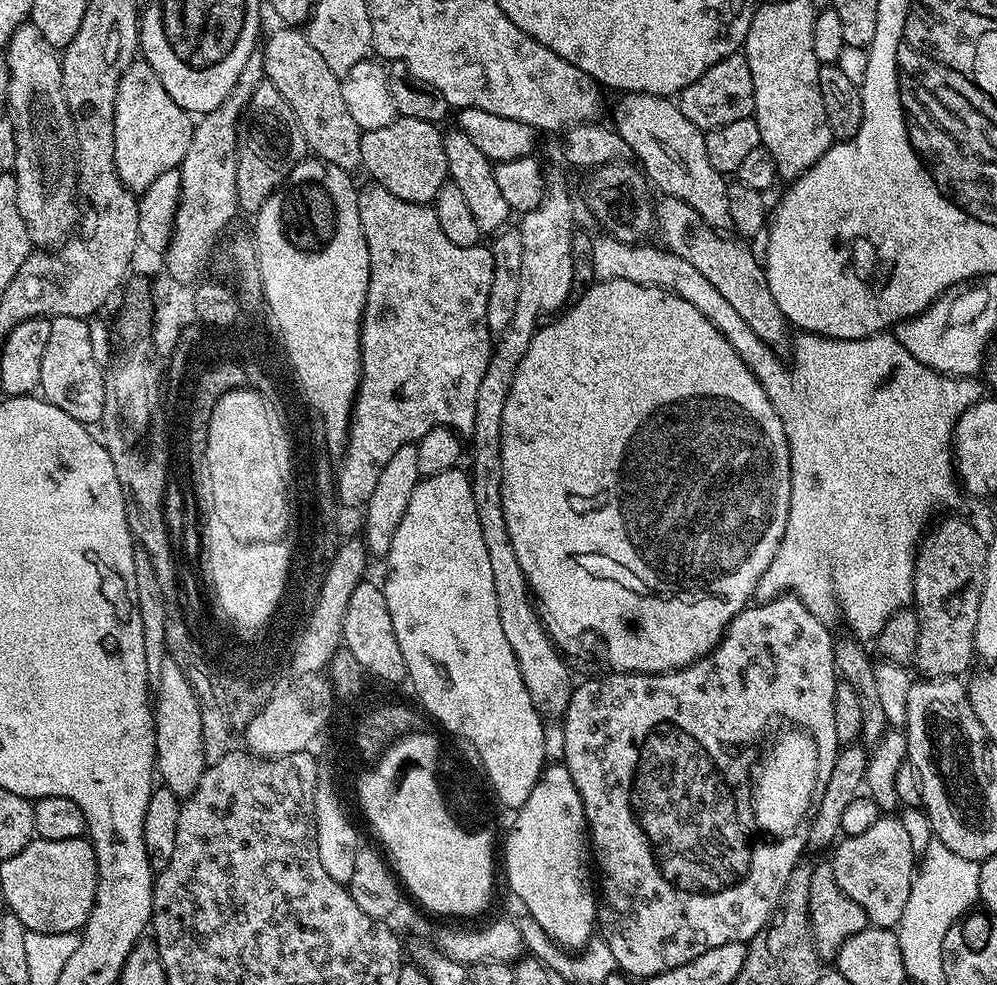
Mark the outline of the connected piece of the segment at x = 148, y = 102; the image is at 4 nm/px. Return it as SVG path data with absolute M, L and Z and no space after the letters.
M133 62L118 82L114 102L114 166L118 178L130 191L145 192L158 174L179 168L186 158L193 127L193 117L166 94L155 70L146 62Z

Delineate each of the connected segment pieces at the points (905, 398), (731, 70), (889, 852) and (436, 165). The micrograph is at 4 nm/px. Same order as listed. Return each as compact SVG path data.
M600 234L600 237L597 235L592 241L592 261L594 262L596 280L629 280L639 284L649 284L655 288L666 288L669 292L677 292L682 298L686 298L686 302L690 302L690 306L694 306L696 310L702 310L702 314L706 314L708 321L725 336L730 342L730 346L734 346L734 350L742 358L742 362L746 362L748 369L756 375L758 382L766 390L778 418L782 418L782 426L786 430L788 449L790 450L790 470L792 471L786 534L778 546L778 554L774 554L774 562L770 562L766 574L762 574L755 595L761 601L765 601L775 600L776 597L789 592L799 598L802 606L806 606L806 610L810 610L810 614L814 614L819 620L825 622L831 621L831 616L835 614L837 600L840 603L840 612L844 615L845 622L852 627L851 635L856 638L865 638L864 636L875 638L885 622L895 612L907 608L913 603L912 575L916 565L916 549L920 547L920 541L933 519L931 516L936 511L944 512L947 508L956 508L960 504L962 485L954 467L956 423L971 404L975 404L977 400L981 399L979 379L943 376L941 372L935 372L932 368L915 360L910 354L910 350L906 350L906 346L902 346L900 339L887 331L877 332L876 335L867 336L861 340L835 340L830 336L801 335L796 349L794 349L795 344L791 349L791 352L793 351L791 372L776 357L779 356L777 349L771 348L765 340L758 338L758 334L754 334L754 330L746 322L742 322L742 314L738 314L734 310L734 306L730 306L730 302L726 302L726 298L722 298L722 294L718 294L718 290L714 290L714 286L710 282L706 282L706 278L702 278L702 273L699 270L694 270L694 266L690 266L690 262L678 258L663 247L651 248L650 245L651 243L648 242L623 244L621 240L615 240L607 234Z
M743 51L722 58L722 62L714 62L714 66L710 66L702 78L690 82L690 86L678 93L678 105L682 114L686 114L686 118L690 118L690 122L702 130L749 119L756 111L754 78L750 62Z
M892 814L881 815L880 820L862 830L862 834L844 836L831 849L830 855L834 879L842 886L842 894L866 910L869 925L895 929L909 901L914 869L918 864L902 820Z
M400 116L390 126L382 126L382 130L370 130L360 137L362 142L362 168L368 171L373 181L381 184L390 194L402 198L406 202L431 205L435 201L438 190L449 183L446 166L446 150L444 149L444 132L430 122L422 122L422 118L406 118Z

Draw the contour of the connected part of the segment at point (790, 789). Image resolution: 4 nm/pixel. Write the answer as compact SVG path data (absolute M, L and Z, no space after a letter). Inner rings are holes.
M785 727L785 732L780 732L772 740L772 745L764 752L760 765L756 768L756 781L750 788L750 799L752 801L753 816L756 819L756 827L763 833L769 832L772 838L788 838L796 832L795 828L800 823L805 823L810 809L814 804L814 797L818 792L818 781L820 771L818 770L818 746L814 738L807 732L795 727Z

